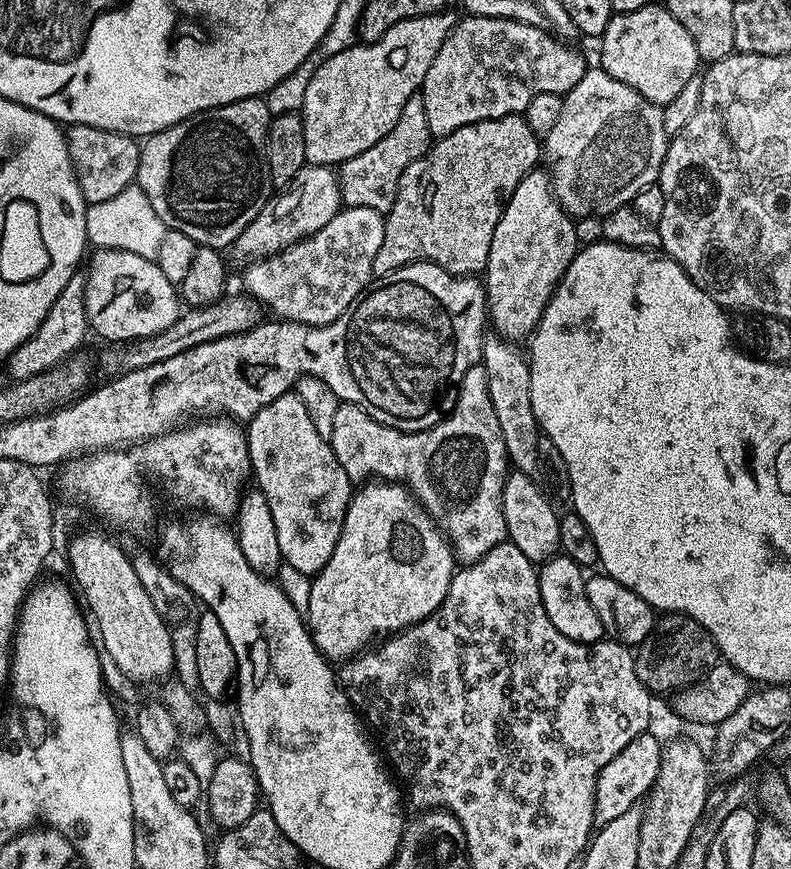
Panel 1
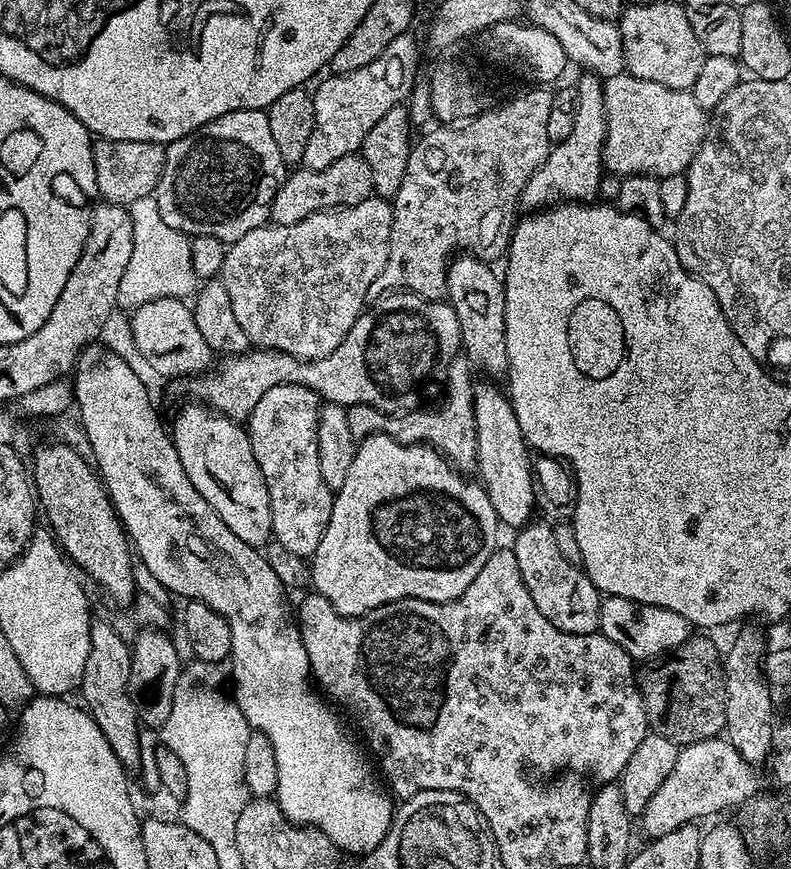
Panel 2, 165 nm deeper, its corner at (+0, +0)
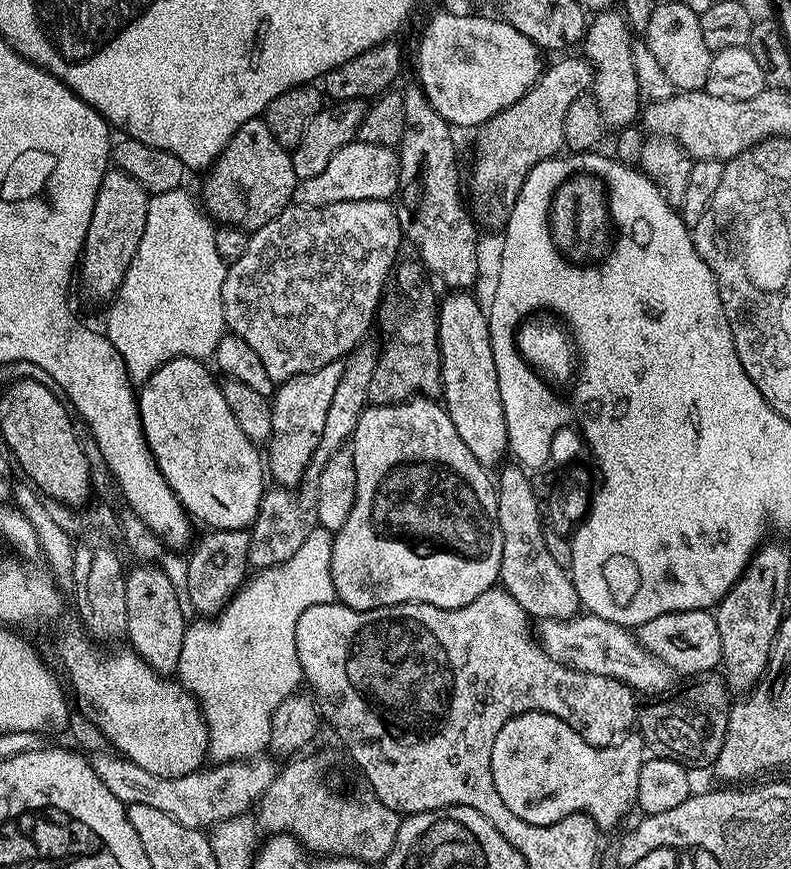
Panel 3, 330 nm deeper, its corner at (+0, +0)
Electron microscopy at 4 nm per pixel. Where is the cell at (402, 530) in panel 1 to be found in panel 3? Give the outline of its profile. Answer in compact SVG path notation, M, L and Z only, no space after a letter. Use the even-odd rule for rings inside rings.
M417 394L411 400L403 400L400 404L372 404L365 408L358 418L356 429L352 431L350 447L354 454L354 470L358 474L354 510L350 510L350 518L346 518L343 526L333 535L330 554L330 574L334 582L336 600L339 603L354 610L374 610L395 604L414 603L429 604L439 608L461 608L474 602L478 594L490 590L499 581L502 530L498 526L496 486L489 469L482 467L478 458L470 454L466 442L458 438L458 430L454 430L454 422L450 422L450 414L443 403Z

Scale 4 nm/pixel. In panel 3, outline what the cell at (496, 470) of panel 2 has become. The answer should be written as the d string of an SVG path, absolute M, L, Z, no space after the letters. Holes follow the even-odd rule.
M456 290L439 301L436 313L438 326L438 346L440 347L440 390L442 403L448 409L450 422L454 422L454 430L458 430L458 438L466 442L466 447L482 467L492 470L501 463L504 452L509 451L508 431L506 430L506 414L502 410L502 394L498 390L498 369L494 366L494 350L490 346L490 330L488 329L487 311L468 296L467 291Z

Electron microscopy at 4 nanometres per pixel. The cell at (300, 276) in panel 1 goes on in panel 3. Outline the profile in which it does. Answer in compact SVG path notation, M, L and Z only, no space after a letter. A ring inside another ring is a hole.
M359 200L358 202L334 202L321 208L301 208L289 206L284 209L278 218L266 222L266 226L257 228L248 237L246 254L242 258L231 261L228 264L228 273L222 282L222 306L224 307L224 322L227 331L231 335L242 338L242 342L254 349L254 354L262 358L262 366L266 366L266 374L270 374L273 382L283 382L294 378L298 374L306 374L318 370L327 364L337 363L341 358L365 339L364 336L371 326L372 320L377 319L380 301L386 291L386 285L390 280L390 273L397 263L396 251L402 245L402 233L400 231L400 217L397 209L387 200Z

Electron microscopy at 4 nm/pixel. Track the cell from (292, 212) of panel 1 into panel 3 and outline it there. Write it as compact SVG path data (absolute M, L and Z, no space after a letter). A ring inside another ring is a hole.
M355 139L332 155L326 170L296 185L295 203L301 208L321 208L334 202L391 201L400 186L400 158L393 149Z

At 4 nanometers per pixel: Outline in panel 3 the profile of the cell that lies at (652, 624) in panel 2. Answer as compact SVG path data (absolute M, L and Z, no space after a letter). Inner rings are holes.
M695 608L689 612L671 612L658 618L650 618L650 622L639 625L638 639L646 651L666 662L666 666L670 666L676 674L710 672L720 664L720 639L716 617L708 610Z

